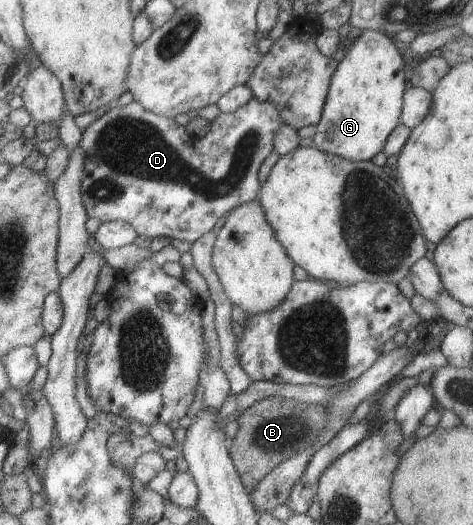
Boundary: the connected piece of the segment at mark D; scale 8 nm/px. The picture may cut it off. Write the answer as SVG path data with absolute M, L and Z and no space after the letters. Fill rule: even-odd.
M255 97L249 98L243 105L232 112L219 112L219 115L213 121L210 121L210 130L201 138L192 133L187 133L183 126L178 125L171 118L166 118L153 112L147 111L139 102L131 102L125 106L114 104L103 113L99 118L92 121L83 129L78 143L78 148L83 154L82 174L80 179L80 198L84 205L87 217L97 219L99 223L121 220L127 222L134 230L136 235L144 235L153 239L154 237L170 237L171 239L180 239L193 243L197 237L213 229L217 219L228 214L239 204L257 200L260 191L260 184L257 180L257 170L263 163L263 159L274 151L272 139L274 133L285 125L278 107L273 102L259 101Z

